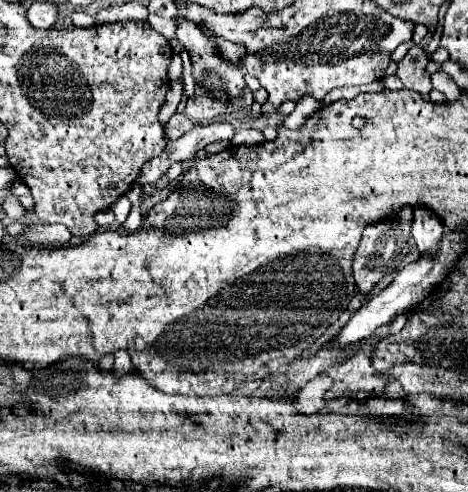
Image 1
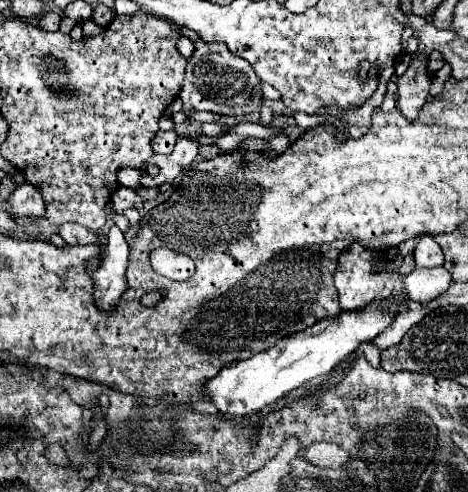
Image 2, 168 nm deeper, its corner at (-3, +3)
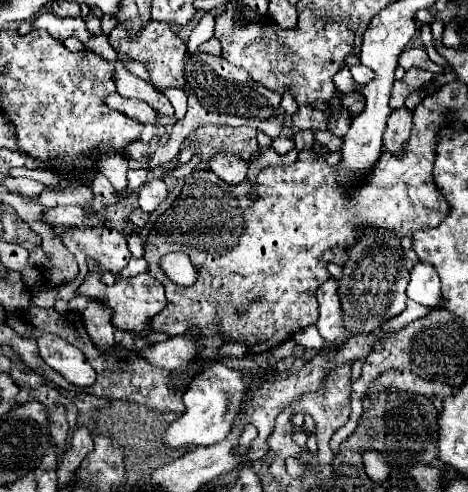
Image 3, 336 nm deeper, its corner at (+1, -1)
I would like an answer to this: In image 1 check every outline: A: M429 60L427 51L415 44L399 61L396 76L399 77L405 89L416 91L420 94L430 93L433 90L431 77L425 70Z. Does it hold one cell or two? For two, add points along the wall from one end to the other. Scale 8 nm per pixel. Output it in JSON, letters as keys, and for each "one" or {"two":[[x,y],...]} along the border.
{"A":"one"}

